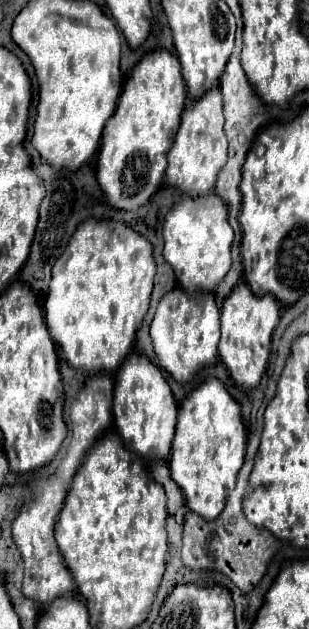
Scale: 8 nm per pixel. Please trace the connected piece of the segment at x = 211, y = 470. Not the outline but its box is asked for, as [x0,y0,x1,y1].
[170,378,246,520]

